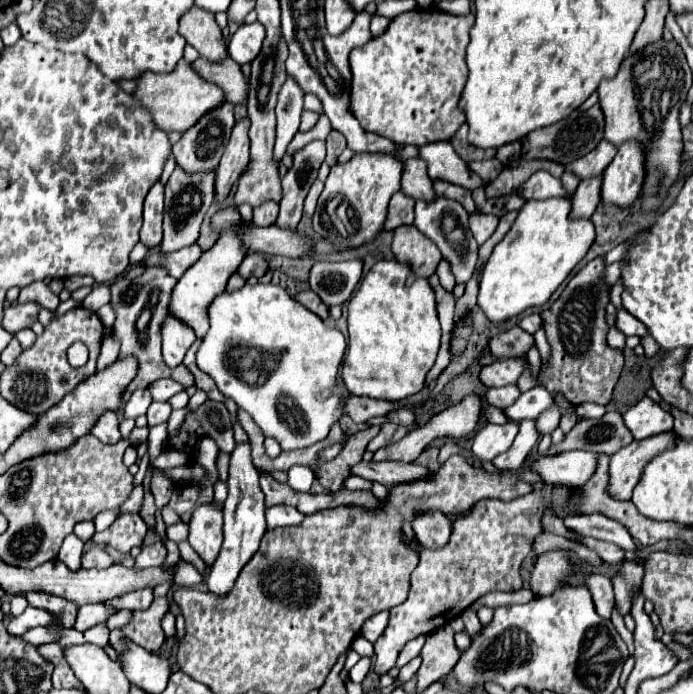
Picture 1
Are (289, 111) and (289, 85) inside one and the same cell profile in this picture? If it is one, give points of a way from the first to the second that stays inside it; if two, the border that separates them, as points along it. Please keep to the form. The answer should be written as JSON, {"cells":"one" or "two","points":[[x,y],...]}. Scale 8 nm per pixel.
{"cells":"one","points":[[294,105]]}

